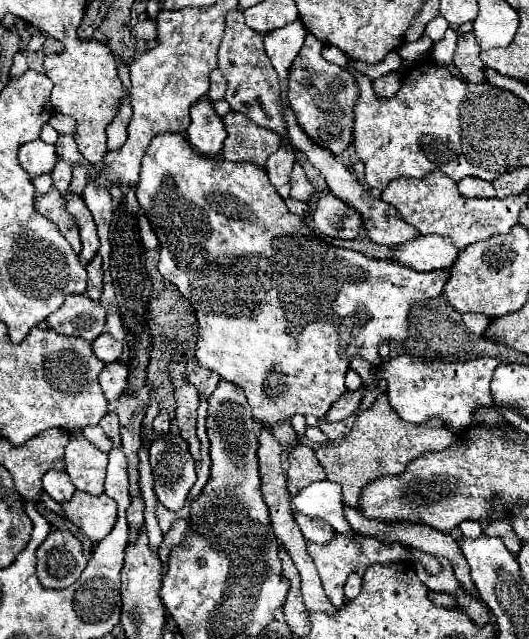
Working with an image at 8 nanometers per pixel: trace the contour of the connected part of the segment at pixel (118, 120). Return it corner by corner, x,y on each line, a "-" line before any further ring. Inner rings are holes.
123,98
123,104
125,106
121,106
121,110
113,118
113,122
107,126
108,150
118,150
127,140
127,126
129,126
129,120
131,120
131,104
125,98

